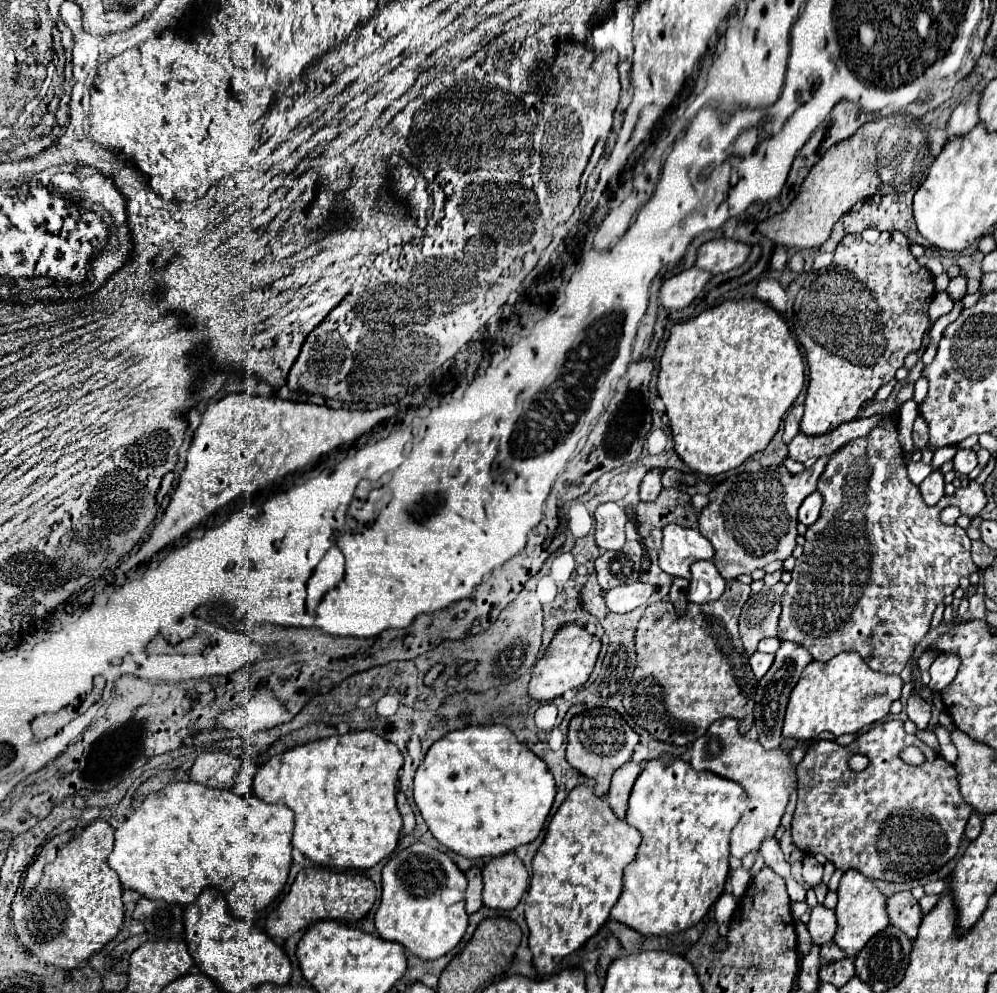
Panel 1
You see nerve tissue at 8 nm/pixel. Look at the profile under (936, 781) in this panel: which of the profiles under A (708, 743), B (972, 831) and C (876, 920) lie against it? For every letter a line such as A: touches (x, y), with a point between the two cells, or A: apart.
A: touches (796, 778)
B: touches (966, 823)
C: touches (861, 874)

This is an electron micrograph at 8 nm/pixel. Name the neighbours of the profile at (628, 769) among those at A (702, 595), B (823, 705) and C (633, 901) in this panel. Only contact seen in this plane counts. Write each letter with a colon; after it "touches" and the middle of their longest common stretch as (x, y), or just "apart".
A: apart
B: apart
C: touches (631, 792)

